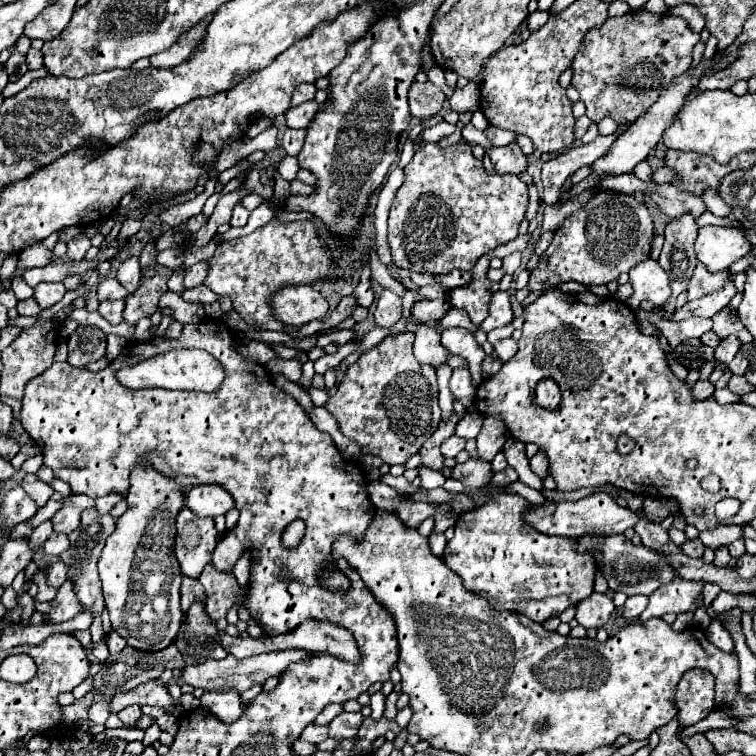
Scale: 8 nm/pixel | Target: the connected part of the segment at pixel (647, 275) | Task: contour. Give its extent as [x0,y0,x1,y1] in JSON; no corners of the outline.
[625,258,671,310]

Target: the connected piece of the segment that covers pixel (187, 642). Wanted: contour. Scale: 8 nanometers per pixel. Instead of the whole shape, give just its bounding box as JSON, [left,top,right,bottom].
[175,604,227,666]

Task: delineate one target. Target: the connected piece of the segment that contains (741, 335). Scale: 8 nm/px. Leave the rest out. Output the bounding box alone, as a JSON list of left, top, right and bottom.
[711,306,751,344]

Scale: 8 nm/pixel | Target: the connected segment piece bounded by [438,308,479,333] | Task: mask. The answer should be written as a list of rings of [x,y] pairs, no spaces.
[[[452,308],[443,316],[439,321],[439,330],[445,330],[451,327],[463,327],[469,330],[471,333],[475,333],[479,330],[478,325],[474,325],[469,319],[468,314],[461,309]]]

